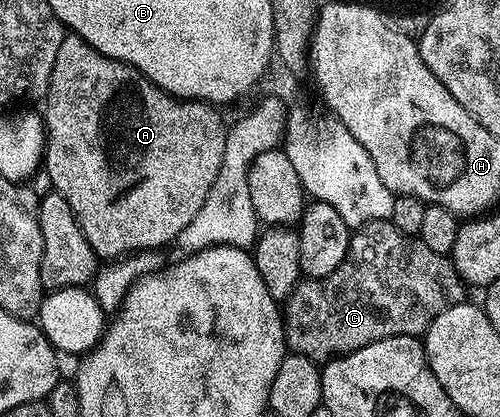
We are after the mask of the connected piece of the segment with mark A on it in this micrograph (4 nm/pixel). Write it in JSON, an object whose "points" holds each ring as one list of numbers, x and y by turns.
{"points":[[67,32,60,43,60,52,56,54,56,64,52,67,52,79,48,83,48,91,44,98,44,120,46,122,46,151,44,154,44,171,50,176,53,192,64,195,64,199,68,199,68,207,72,207,72,215,76,215,76,223,80,227,80,231,84,235,84,239,88,241,95,256,99,259,126,259,129,253,145,254,147,251,158,251,161,245,177,242,180,231,184,231,184,227,188,227,188,223,192,223,192,219,196,219,196,211,200,211,200,207,204,207,204,199,208,199,208,191,212,191,212,183,216,183,216,175,220,175,220,163,224,163,224,143,226,142,227,122,222,122,222,117,215,106,203,101,184,101,174,97,170,93,165,93,160,87,156,87,156,83,152,83,140,71,136,71,132,65,125,65,123,61,116,59,108,59,104,55,100,55,98,51,93,49,88,43,84,43,84,39,80,39,76,34]]}

